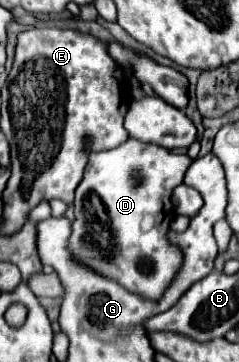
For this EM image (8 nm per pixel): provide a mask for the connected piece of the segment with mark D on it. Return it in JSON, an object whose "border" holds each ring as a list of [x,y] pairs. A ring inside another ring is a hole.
{"border":[[[129,138],[125,144],[113,150],[91,152],[89,166],[85,168],[83,180],[75,190],[75,220],[71,224],[69,236],[71,258],[77,264],[93,268],[105,278],[117,280],[125,290],[137,296],[143,296],[153,302],[161,300],[165,288],[169,288],[171,280],[175,280],[175,272],[179,272],[183,264],[181,250],[177,250],[177,244],[167,240],[167,232],[171,230],[171,220],[175,216],[175,212],[169,212],[167,208],[173,208],[171,192],[183,182],[183,176],[189,166],[191,160],[187,154],[175,154],[157,144],[145,144],[135,138]]]}

